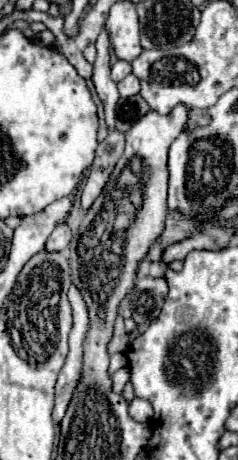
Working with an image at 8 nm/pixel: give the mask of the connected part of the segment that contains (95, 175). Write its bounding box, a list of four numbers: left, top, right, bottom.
[82,130,124,212]

